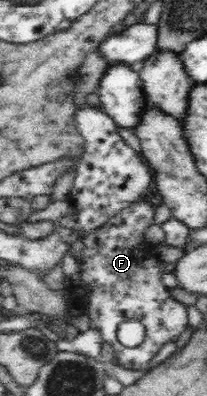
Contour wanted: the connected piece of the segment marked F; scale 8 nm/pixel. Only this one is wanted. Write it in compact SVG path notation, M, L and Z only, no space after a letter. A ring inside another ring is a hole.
M155 192L144 195L139 200L131 203L128 207L121 209L112 219L102 225L91 229L83 235L82 249L78 251L75 258L76 277L72 283L65 281L66 288L62 290L67 307L79 311L79 314L88 317L88 328L94 329L101 335L103 343L110 343L114 349L114 360L126 369L148 369L154 355L160 351L160 347L168 341L176 341L180 333L188 323L188 306L180 303L174 295L172 288L164 285L164 275L166 269L164 262L152 255L152 247L146 241L146 231L150 225L156 223L156 208L160 203L159 197ZM130 320L138 320L145 327L145 336L142 343L134 347L122 345L116 337L118 325Z

